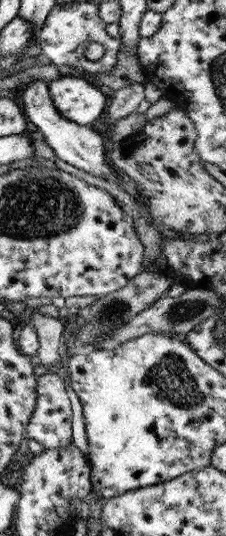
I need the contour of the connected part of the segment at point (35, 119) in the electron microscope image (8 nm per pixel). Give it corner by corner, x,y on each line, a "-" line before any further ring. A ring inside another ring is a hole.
30,81
25,86
26,88
21,94
22,109
24,109
25,117
29,123
42,133
46,145
52,149
57,159
61,159
64,163
68,163
68,165
72,165
72,167
88,173
88,175
106,179
108,183
114,183
120,189
129,188
124,178
120,179
118,174
104,160
101,133
92,131
88,125
78,125
73,121
60,117
49,96
46,81

